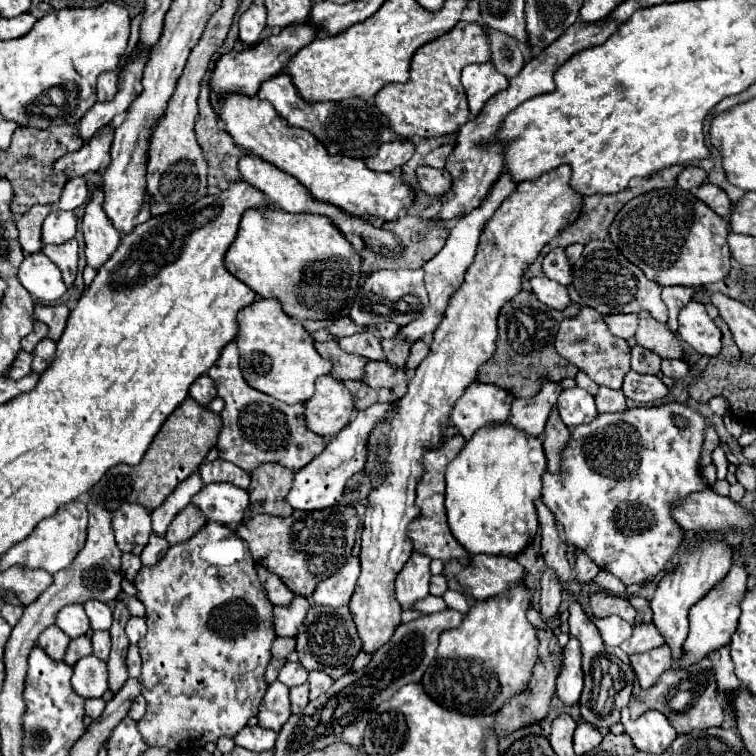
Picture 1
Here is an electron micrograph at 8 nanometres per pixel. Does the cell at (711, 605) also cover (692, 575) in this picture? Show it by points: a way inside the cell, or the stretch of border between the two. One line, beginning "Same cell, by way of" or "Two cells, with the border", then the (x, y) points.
Two cells, with the border (687, 637), (691, 609), (700, 600), (703, 600), (704, 596), (708, 595), (708, 592), (716, 589), (720, 582), (724, 581), (732, 564)

